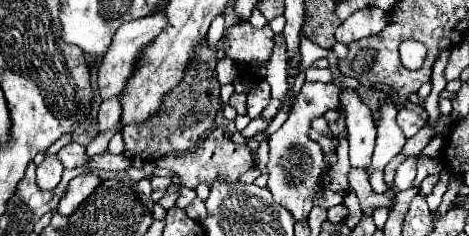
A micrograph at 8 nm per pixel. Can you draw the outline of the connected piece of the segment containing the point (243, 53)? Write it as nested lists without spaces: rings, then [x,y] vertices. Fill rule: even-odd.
[[[236,22],[224,32],[224,52],[238,66],[248,68],[252,62],[268,62],[274,32],[270,26],[254,28],[250,22]]]

